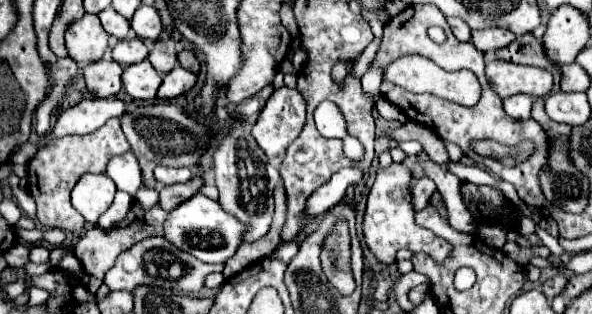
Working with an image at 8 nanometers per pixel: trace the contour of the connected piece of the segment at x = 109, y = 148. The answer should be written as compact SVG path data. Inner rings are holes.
M112 117L106 121L106 125L102 125L100 129L96 129L90 135L68 135L68 137L60 137L56 141L52 141L46 147L40 147L38 152L28 163L28 193L34 197L36 207L38 207L38 221L44 227L58 227L70 233L82 231L86 221L84 217L70 205L70 191L74 189L76 181L84 175L84 173L104 173L106 165L112 157L122 155L130 149L122 127L120 127L120 119Z

